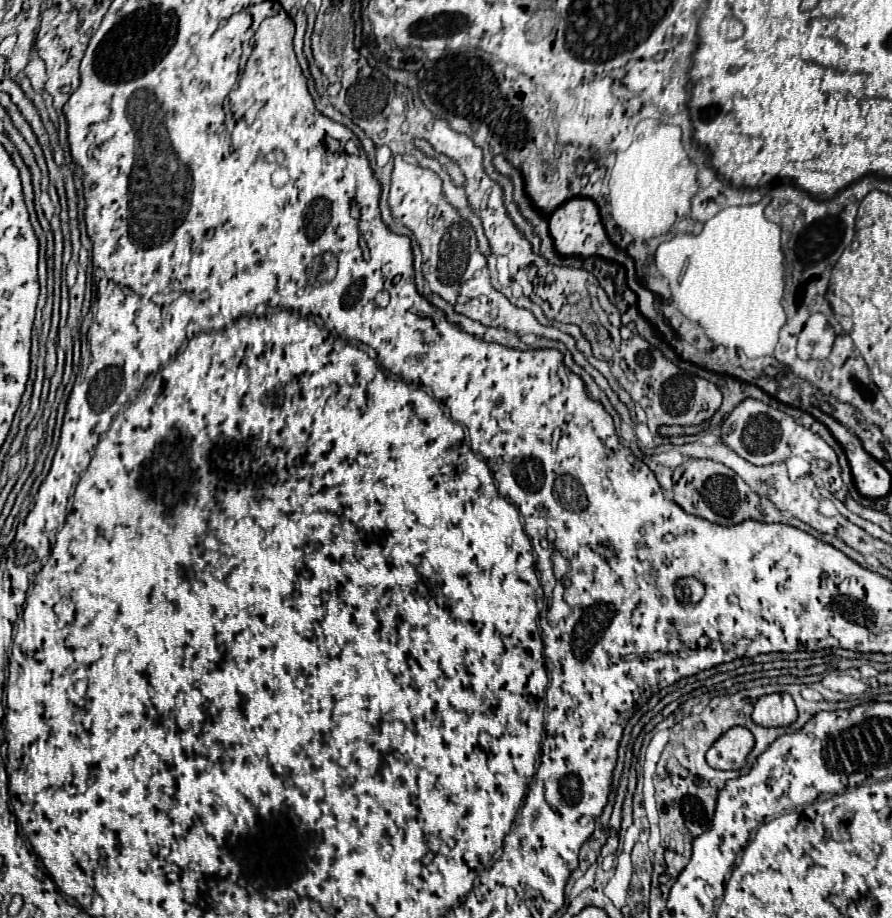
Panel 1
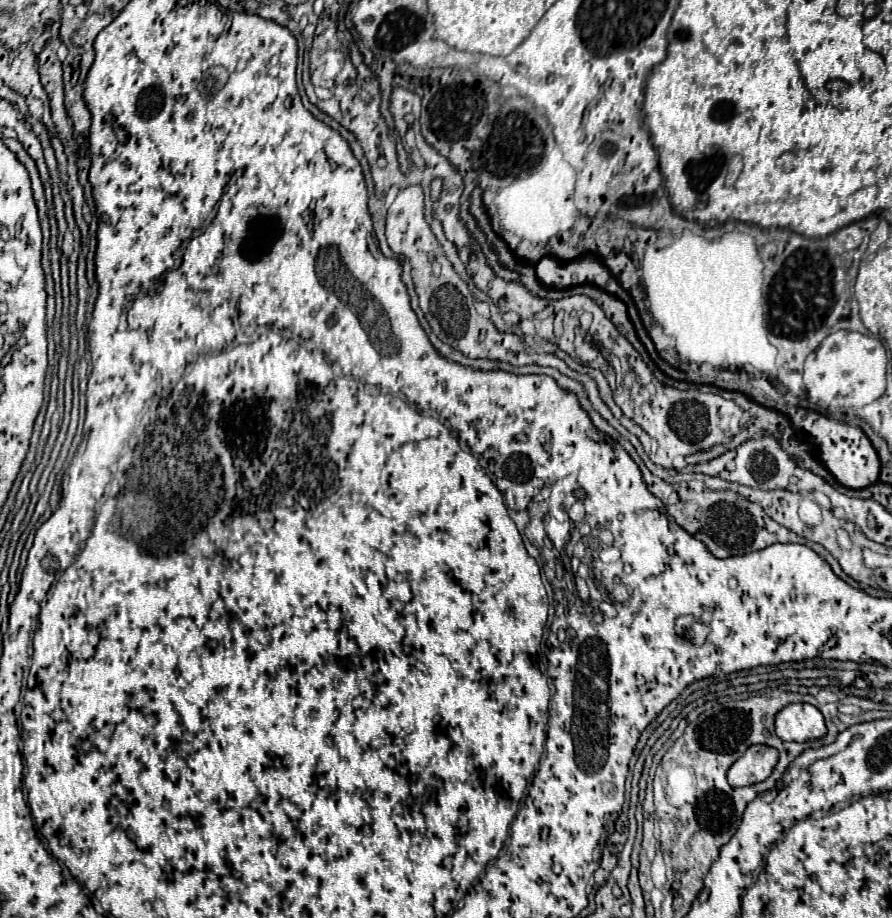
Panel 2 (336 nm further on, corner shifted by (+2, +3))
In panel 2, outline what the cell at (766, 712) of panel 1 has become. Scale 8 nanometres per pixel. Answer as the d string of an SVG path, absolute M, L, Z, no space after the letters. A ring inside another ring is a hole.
M788 704L776 714L776 736L786 742L808 742L826 732L824 716L812 704Z

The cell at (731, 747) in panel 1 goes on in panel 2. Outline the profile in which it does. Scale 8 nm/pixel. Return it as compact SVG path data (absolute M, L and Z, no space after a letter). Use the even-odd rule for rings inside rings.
M750 746L742 758L738 758L728 770L728 782L732 786L752 786L766 780L778 762L778 750L770 746Z

